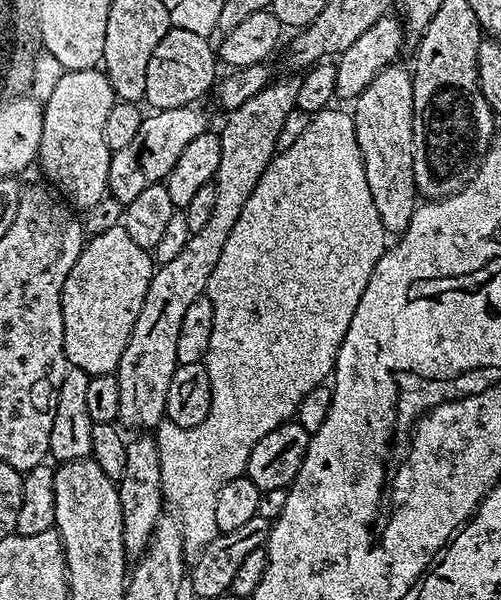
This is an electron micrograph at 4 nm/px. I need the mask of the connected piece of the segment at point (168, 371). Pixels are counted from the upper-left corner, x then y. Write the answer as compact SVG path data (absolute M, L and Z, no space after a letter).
M299 78L280 79L268 84L246 105L238 105L238 109L227 112L228 120L224 128L219 128L220 144L222 145L222 158L218 160L218 173L215 177L216 189L214 191L214 213L202 229L192 233L190 241L186 241L186 249L174 257L174 261L159 264L155 268L150 285L146 289L146 301L142 301L142 313L138 313L138 321L134 321L134 329L130 333L130 341L122 353L122 361L115 369L118 381L118 413L119 422L125 428L140 427L136 429L155 429L165 422L166 416L166 393L170 393L170 377L174 377L178 366L178 333L182 329L182 317L186 308L191 305L199 295L208 290L210 273L214 273L214 265L218 265L218 257L222 257L222 249L226 245L226 237L230 237L230 229L234 229L238 216L242 213L246 201L250 201L250 193L254 193L254 185L266 173L273 155L277 154L276 142L278 141L278 129L282 129L286 117L291 111L297 110Z

